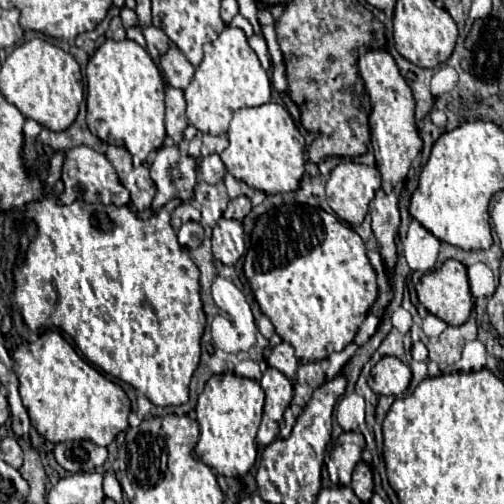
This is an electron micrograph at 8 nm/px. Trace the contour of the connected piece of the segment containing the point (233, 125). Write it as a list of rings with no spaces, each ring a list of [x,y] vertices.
[[[266,103],[252,109],[240,109],[234,113],[228,129],[230,145],[222,151],[226,171],[238,181],[244,181],[252,189],[260,189],[266,195],[290,193],[300,187],[304,177],[304,137],[290,117],[288,109],[278,103]]]

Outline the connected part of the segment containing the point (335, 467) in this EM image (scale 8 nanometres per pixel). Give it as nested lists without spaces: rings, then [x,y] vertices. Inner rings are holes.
[[[351,432],[342,433],[337,438],[325,463],[330,481],[334,485],[350,485],[352,471],[360,461],[360,453],[366,445],[361,433]]]

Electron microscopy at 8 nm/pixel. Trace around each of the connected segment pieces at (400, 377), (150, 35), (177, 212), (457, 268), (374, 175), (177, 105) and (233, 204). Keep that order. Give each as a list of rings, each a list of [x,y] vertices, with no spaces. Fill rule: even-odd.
[[[382,357],[372,367],[370,389],[378,395],[394,395],[400,397],[410,385],[412,373],[406,363],[396,357]]]
[[[150,25],[150,27],[142,27],[142,33],[146,37],[146,47],[148,47],[148,53],[152,57],[160,57],[162,53],[168,51],[168,45],[170,45],[170,39],[166,37],[164,31],[160,31],[158,27]]]
[[[190,201],[178,205],[178,207],[172,211],[172,227],[174,227],[174,229],[178,229],[178,227],[180,227],[182,223],[186,223],[186,221],[198,221],[198,219],[200,219],[200,213],[192,207]]]
[[[448,259],[440,269],[422,275],[418,287],[420,303],[448,325],[462,325],[472,311],[466,267]]]
[[[342,161],[326,181],[328,205],[344,223],[358,227],[368,213],[368,203],[380,187],[380,181],[380,171],[376,167]]]
[[[166,85],[166,133],[174,143],[182,141],[182,131],[188,125],[186,117],[186,99],[182,89],[174,89]]]
[[[240,195],[240,197],[236,197],[236,199],[232,199],[232,201],[228,203],[228,209],[224,211],[224,217],[226,217],[226,219],[242,221],[248,213],[250,213],[250,199],[244,197],[244,195]]]

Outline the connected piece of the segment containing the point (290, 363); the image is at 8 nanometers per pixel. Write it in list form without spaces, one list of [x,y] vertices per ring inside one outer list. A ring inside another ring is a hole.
[[[282,341],[280,345],[272,347],[272,353],[268,357],[268,365],[282,371],[286,377],[294,379],[296,377],[296,369],[298,369],[298,359],[294,355],[294,349],[290,343]]]

